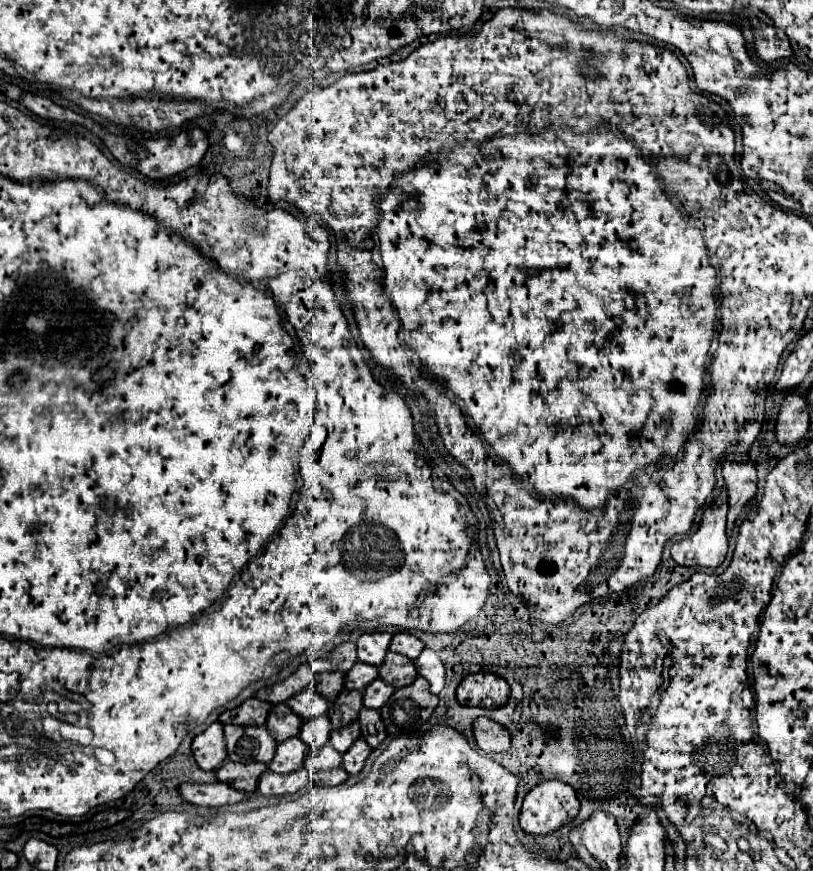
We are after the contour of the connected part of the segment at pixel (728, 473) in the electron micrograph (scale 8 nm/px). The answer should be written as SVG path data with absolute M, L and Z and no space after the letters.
M725 463L723 479L729 491L729 513L727 513L727 535L733 533L737 515L745 503L757 493L757 471L753 463Z

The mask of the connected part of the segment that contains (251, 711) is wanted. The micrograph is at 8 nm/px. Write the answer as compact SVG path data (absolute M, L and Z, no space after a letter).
M251 697L243 705L233 709L233 723L235 725L263 725L267 721L269 709L271 709L271 703Z

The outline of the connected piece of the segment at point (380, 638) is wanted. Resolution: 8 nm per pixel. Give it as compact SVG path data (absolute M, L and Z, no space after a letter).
M363 633L359 639L357 639L357 657L359 661L363 663L373 663L373 665L381 665L385 655L387 655L387 649L389 649L389 643L391 643L391 633Z

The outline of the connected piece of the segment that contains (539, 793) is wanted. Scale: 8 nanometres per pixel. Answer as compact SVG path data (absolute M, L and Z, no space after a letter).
M541 781L533 787L519 815L521 829L533 837L545 837L569 825L579 813L577 793L563 781Z

